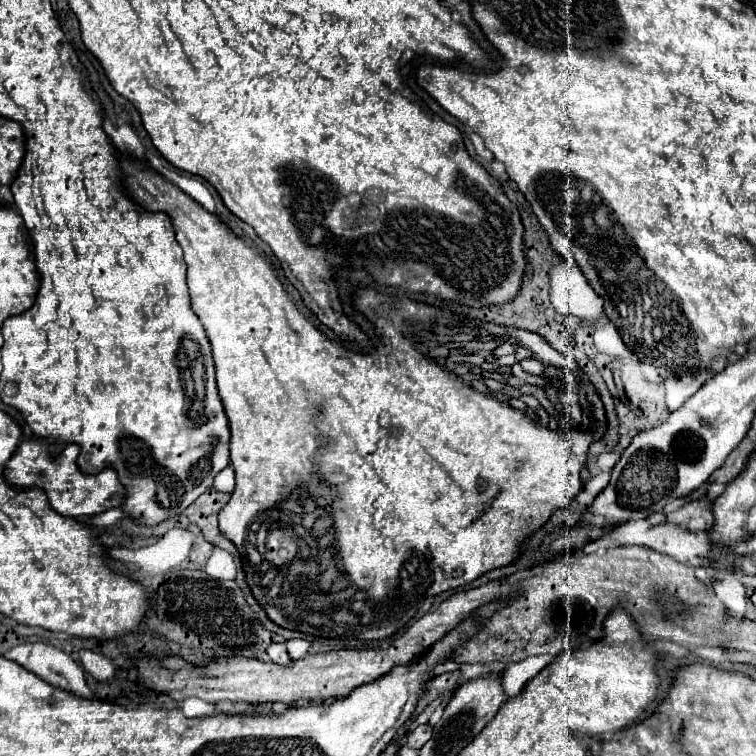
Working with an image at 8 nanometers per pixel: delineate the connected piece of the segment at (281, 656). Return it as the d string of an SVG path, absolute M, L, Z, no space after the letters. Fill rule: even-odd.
M271 644L271 646L267 648L267 658L269 658L271 662L283 664L283 666L291 662L291 658L289 658L289 654L287 654L285 644Z

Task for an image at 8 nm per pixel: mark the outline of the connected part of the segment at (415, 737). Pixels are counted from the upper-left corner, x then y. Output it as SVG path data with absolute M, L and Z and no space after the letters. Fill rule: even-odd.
M421 724L421 726L417 726L415 730L409 732L409 736L407 736L407 746L419 750L419 748L431 738L431 734L433 734L433 728L431 728L429 724Z

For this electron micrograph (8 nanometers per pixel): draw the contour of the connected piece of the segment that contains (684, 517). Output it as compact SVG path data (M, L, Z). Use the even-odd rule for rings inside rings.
M711 498L701 506L701 500L687 502L681 508L667 514L667 520L673 524L681 524L689 530L705 530L713 528L713 512L711 512Z

